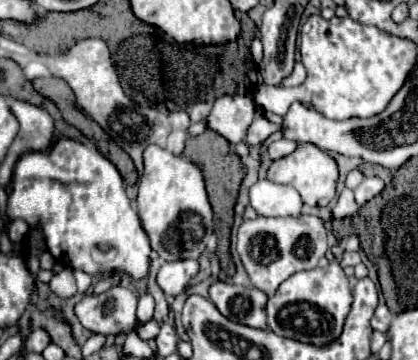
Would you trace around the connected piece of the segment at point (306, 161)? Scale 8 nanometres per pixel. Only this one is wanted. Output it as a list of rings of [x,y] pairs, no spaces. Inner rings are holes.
[[[300,145],[294,153],[290,153],[288,157],[276,159],[270,169],[268,169],[268,179],[274,183],[282,183],[282,185],[292,185],[300,195],[302,201],[308,205],[316,205],[316,207],[326,207],[332,197],[336,197],[336,179],[338,179],[338,167],[336,161],[322,149],[318,149],[316,145]]]

